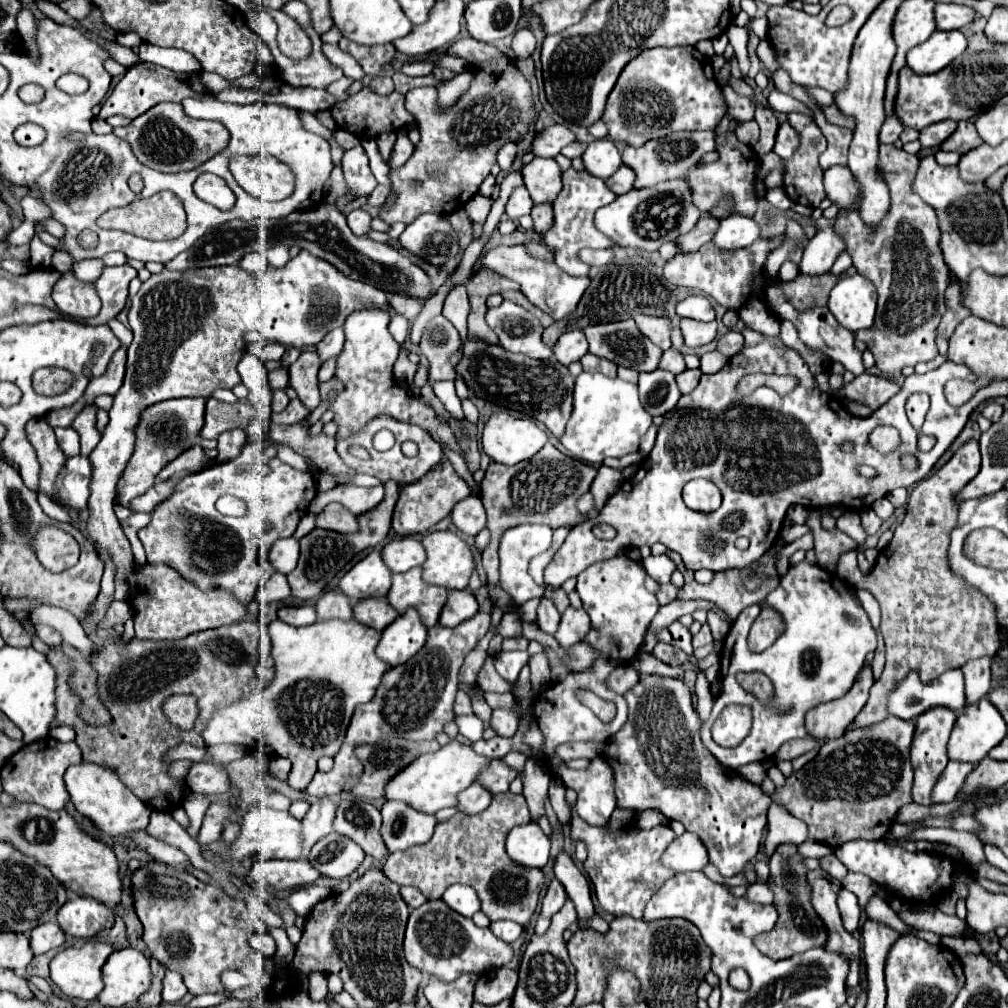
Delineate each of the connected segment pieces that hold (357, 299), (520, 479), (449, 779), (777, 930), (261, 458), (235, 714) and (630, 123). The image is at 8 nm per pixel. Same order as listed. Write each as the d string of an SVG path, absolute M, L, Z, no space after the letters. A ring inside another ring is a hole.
M301 250L284 267L264 271L258 279L262 283L262 313L260 319L254 323L256 331L262 335L262 339L276 341L286 347L300 349L318 345L330 329L340 327L346 317L358 309L378 305L393 311L384 291L374 285L352 281L350 277L342 275L334 265L312 257L312 253L306 250Z
M552 443L544 445L540 453L536 453L528 461L520 461L512 467L490 463L486 469L486 477L482 481L480 499L484 503L486 515L488 515L488 529L492 533L490 543L482 551L482 563L484 571L488 575L488 589L494 603L504 611L517 611L512 599L500 587L500 575L498 575L498 543L506 529L512 529L522 523L544 523L552 529L560 525L576 525L582 521L582 515L576 511L576 501L580 495L584 495L590 489L590 483L596 475L596 469L592 469L586 463L580 463L564 453L560 453Z
M452 739L448 745L440 747L440 751L420 755L416 761L412 761L412 765L408 765L408 769L404 769L404 773L398 773L388 783L386 799L406 801L408 805L424 813L436 813L444 807L454 807L458 793L472 785L478 775L490 765L490 761L490 757L478 755L472 747L464 747L456 739Z
M780 843L774 851L774 855L768 859L770 865L770 877L772 883L768 885L774 893L774 907L778 911L778 921L772 931L762 933L754 939L756 947L772 957L772 959L788 959L798 953L804 953L806 949L814 947L824 947L828 941L828 929L820 921L820 915L814 911L810 895L812 887L808 883L808 867L804 863L804 857L798 851L798 845L794 843Z
M246 444L236 459L230 459L226 463L214 463L206 467L206 471L184 477L176 485L174 493L154 509L150 525L140 529L138 537L146 549L148 563L170 565L184 577L190 577L190 581L196 581L196 585L200 585L202 589L224 587L240 597L244 603L250 603L256 595L258 585L264 579L258 565L258 549L268 558L268 553L277 539L292 537L300 523L300 517L308 511L314 495L314 479L308 473L300 473L290 465L282 463L275 446L265 447L261 451L256 445Z
M276 619L268 625L268 633L272 637L272 659L276 663L276 679L270 687L256 689L248 699L216 709L200 735L208 747L220 743L238 743L246 747L246 735L252 737L254 741L264 745L266 753L276 753L292 761L288 785L292 789L304 791L316 773L316 761L324 755L334 757L338 753L356 705L366 703L374 697L382 675L388 671L388 663L378 659L374 653L382 631L362 625L356 619L316 621L306 627L294 627Z
M654 47L634 57L620 73L614 89L610 91L602 121L608 125L608 137L628 145L644 145L650 139L664 137L674 131L706 131L714 129L726 115L724 95L714 81L710 57L702 55L696 47Z

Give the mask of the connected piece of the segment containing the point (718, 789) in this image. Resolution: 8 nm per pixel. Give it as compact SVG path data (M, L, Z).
M642 675L638 685L624 693L630 715L624 727L606 741L600 757L606 759L614 771L617 807L628 807L634 811L658 809L669 820L680 821L686 829L694 831L704 839L710 855L710 863L718 867L722 877L736 875L748 861L758 855L762 833L766 827L766 811L770 797L762 793L760 785L754 785L740 777L736 771L722 767L700 741L700 717L692 707L692 695L680 679L662 675Z

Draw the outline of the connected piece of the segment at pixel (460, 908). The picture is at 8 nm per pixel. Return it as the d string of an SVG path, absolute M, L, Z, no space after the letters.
M452 885L444 897L442 897L454 911L458 911L464 917L472 917L476 911L480 911L480 899L476 891L470 885Z

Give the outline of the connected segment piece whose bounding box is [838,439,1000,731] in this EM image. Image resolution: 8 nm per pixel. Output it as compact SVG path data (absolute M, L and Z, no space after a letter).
M970 439L944 467L920 481L911 492L904 521L896 527L890 545L880 551L874 569L868 575L860 575L854 553L840 555L838 577L846 579L854 587L870 591L878 599L882 609L880 631L886 641L886 667L882 677L872 685L868 703L848 731L884 721L890 715L890 691L896 689L910 671L916 671L922 683L930 683L944 671L958 669L966 661L982 655L996 655L1000 649L996 605L956 575L948 561L950 533L958 523L960 507L956 495L978 475L978 471L978 441Z

